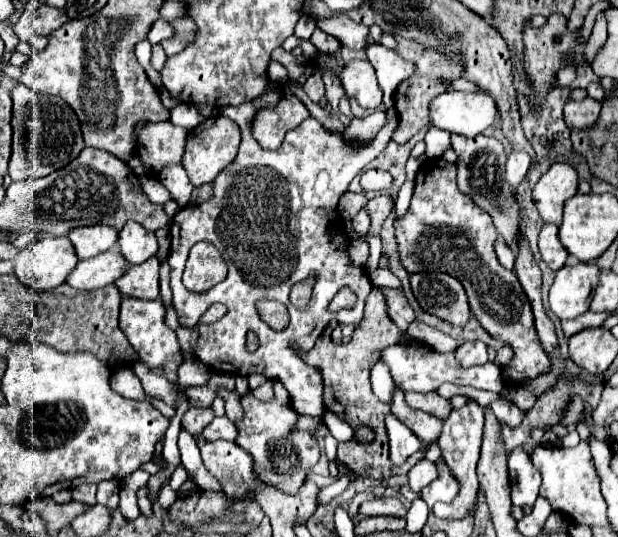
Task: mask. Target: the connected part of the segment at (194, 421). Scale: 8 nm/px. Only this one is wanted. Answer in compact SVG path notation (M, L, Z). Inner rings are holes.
M211 406L191 408L191 410L183 416L181 424L195 436L195 434L199 434L213 418L215 418L215 414L213 414L213 408L211 408Z

